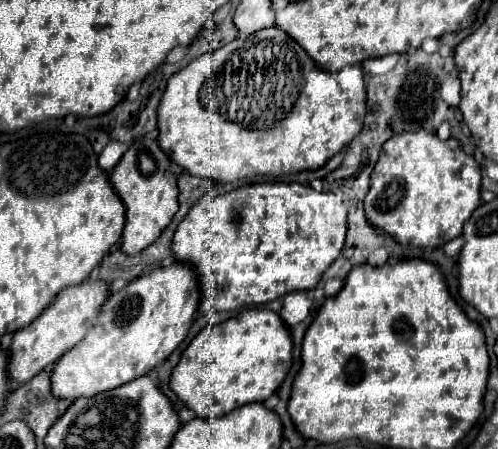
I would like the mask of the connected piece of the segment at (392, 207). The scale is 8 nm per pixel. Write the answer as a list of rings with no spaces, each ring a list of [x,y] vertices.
[[[419,129],[391,137],[381,151],[381,157],[371,173],[371,189],[365,197],[365,213],[369,223],[393,235],[401,245],[413,247],[443,247],[447,241],[461,235],[463,223],[481,205],[481,167],[467,155],[459,141],[449,137],[441,141],[433,131]]]

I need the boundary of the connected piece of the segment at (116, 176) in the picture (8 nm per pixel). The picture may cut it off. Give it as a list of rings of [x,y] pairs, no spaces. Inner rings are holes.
[[[139,137],[135,139],[121,161],[111,171],[109,179],[125,205],[125,229],[123,229],[123,245],[121,249],[129,255],[135,255],[149,247],[157,235],[171,223],[173,215],[179,209],[177,203],[177,179],[169,169],[171,161],[167,159],[165,151],[159,147],[157,139]]]

